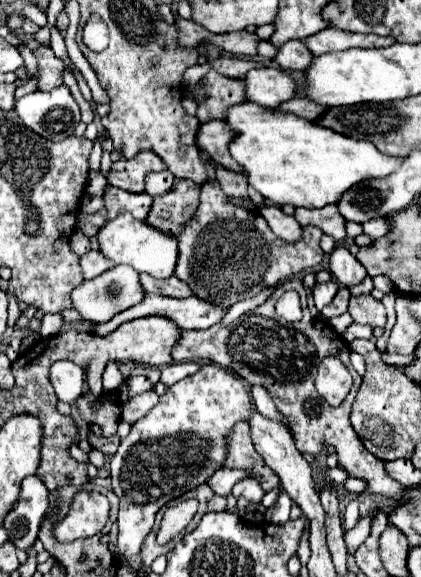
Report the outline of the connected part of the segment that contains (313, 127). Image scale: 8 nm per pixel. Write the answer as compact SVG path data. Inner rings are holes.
M252 102L232 106L228 110L226 122L238 134L244 134L244 136L236 136L236 140L230 144L232 158L244 166L248 184L254 186L266 200L270 200L276 206L292 204L292 206L304 206L304 208L324 208L328 204L336 204L348 188L352 188L364 180L390 176L402 164L402 158L378 152L378 148L372 146L368 140L354 140L344 134L332 132L330 128L324 128L316 122L304 120L300 116L261 107Z

